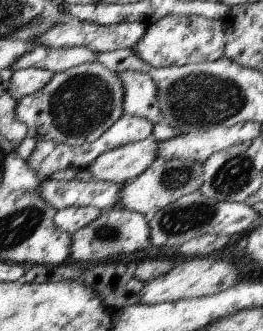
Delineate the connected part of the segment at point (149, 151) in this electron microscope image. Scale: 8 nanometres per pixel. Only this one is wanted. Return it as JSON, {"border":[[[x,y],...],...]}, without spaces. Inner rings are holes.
{"border":[[[151,136],[138,142],[106,150],[86,166],[93,180],[122,185],[142,174],[156,158],[156,139]]]}

